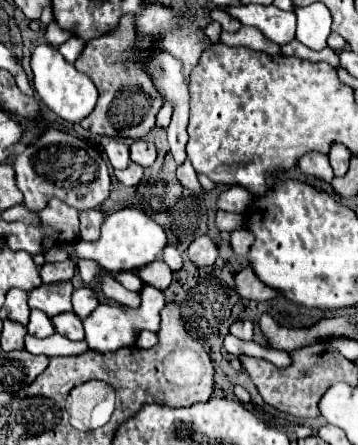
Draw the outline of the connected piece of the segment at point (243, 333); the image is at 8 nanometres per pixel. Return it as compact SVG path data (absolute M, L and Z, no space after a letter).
M235 321L231 325L231 333L243 341L249 341L253 337L253 321Z

